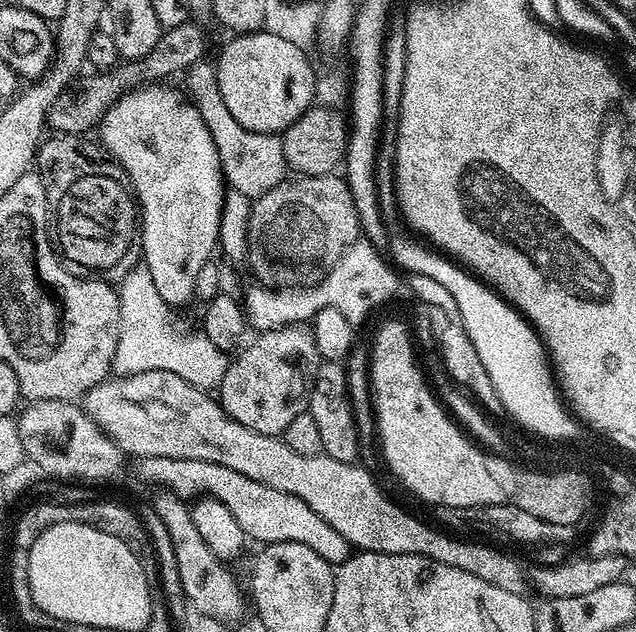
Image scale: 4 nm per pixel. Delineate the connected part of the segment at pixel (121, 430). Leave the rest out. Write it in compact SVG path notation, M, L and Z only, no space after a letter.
M149 370L145 374L102 380L87 391L85 410L91 415L93 422L97 422L97 426L101 426L106 436L128 457L197 458L201 462L217 462L217 466L229 466L229 470L237 470L237 474L245 474L245 478L253 478L253 482L265 482L265 486L273 486L273 490L285 490L285 494L301 498L301 502L306 502L313 514L321 514L321 518L325 518L325 522L329 522L329 526L333 526L333 530L341 534L341 538L348 540L352 549L385 554L417 554L433 558L433 562L445 562L445 566L457 566L457 570L466 570L467 573L489 582L489 586L497 586L510 592L524 591L525 568L513 557L506 556L501 549L490 548L487 544L474 544L471 540L458 540L455 537L457 535L450 531L410 516L379 489L378 482L365 469L359 468L358 463L337 462L337 458L322 454L297 454L297 450L293 450L286 439L257 434L257 430L241 426L241 422L229 418L229 414L210 391L185 382L185 378L177 374L169 374L169 370Z

